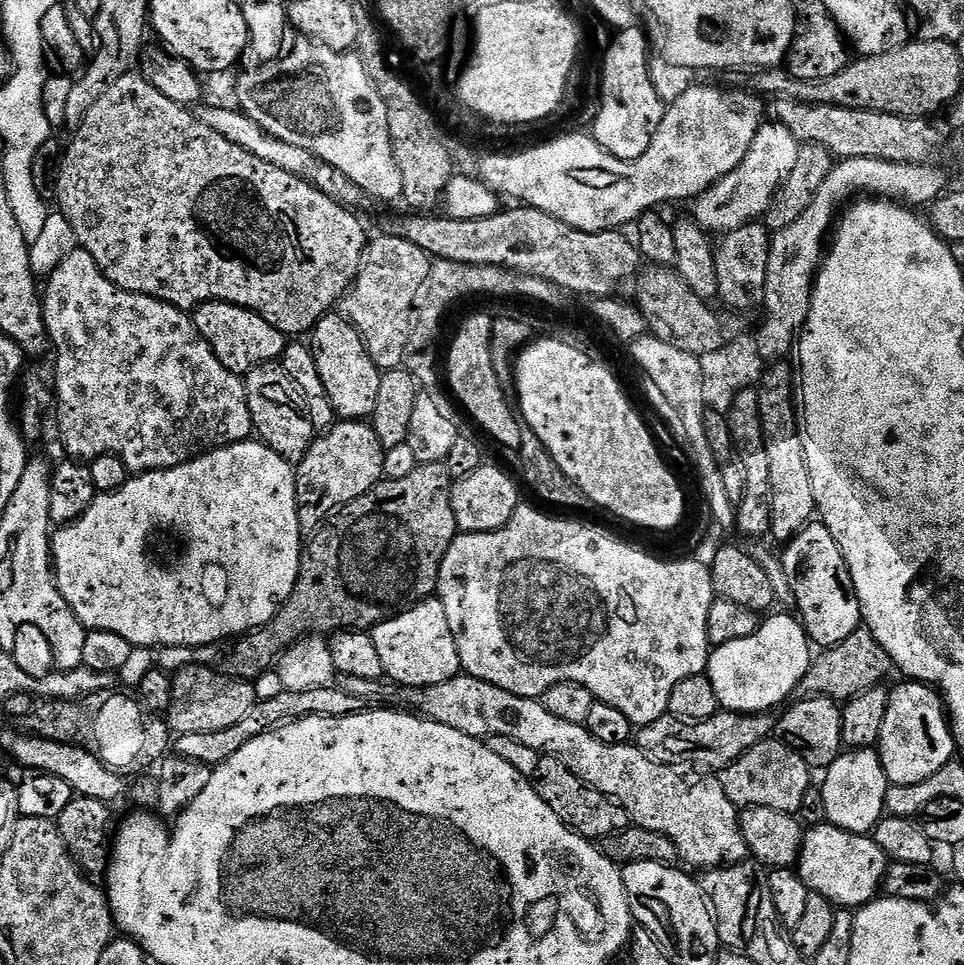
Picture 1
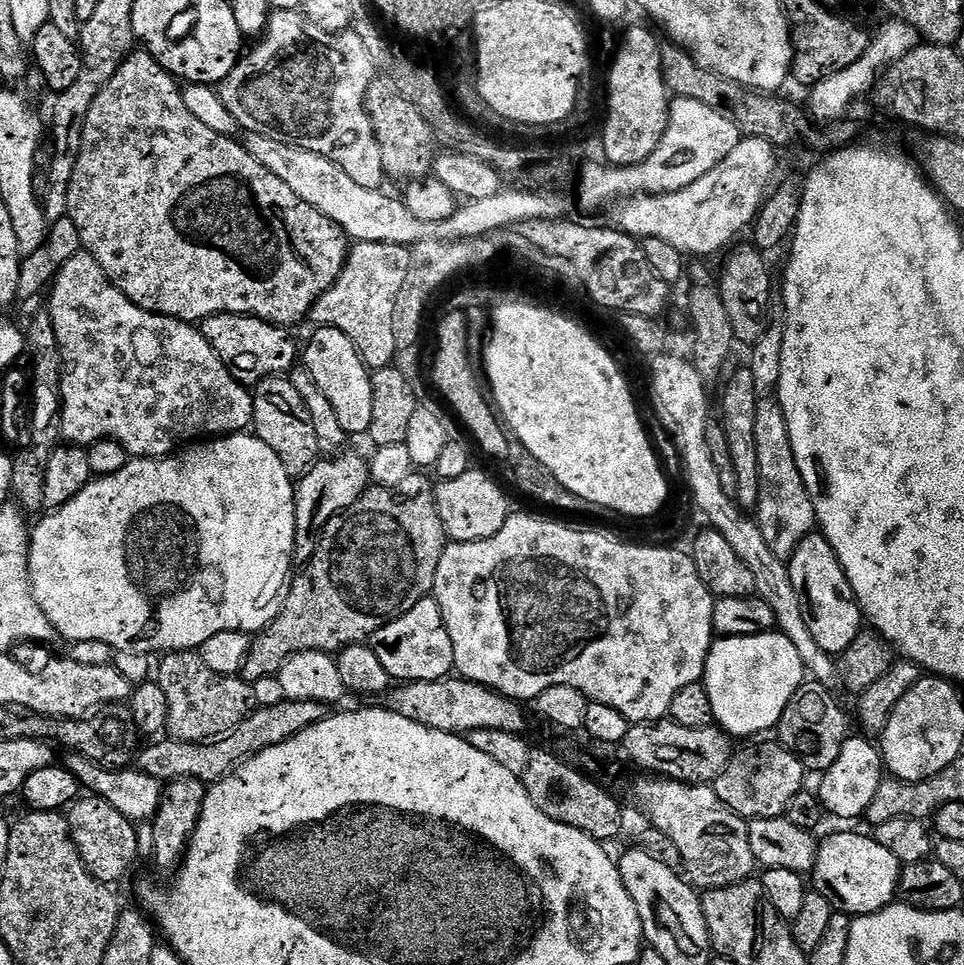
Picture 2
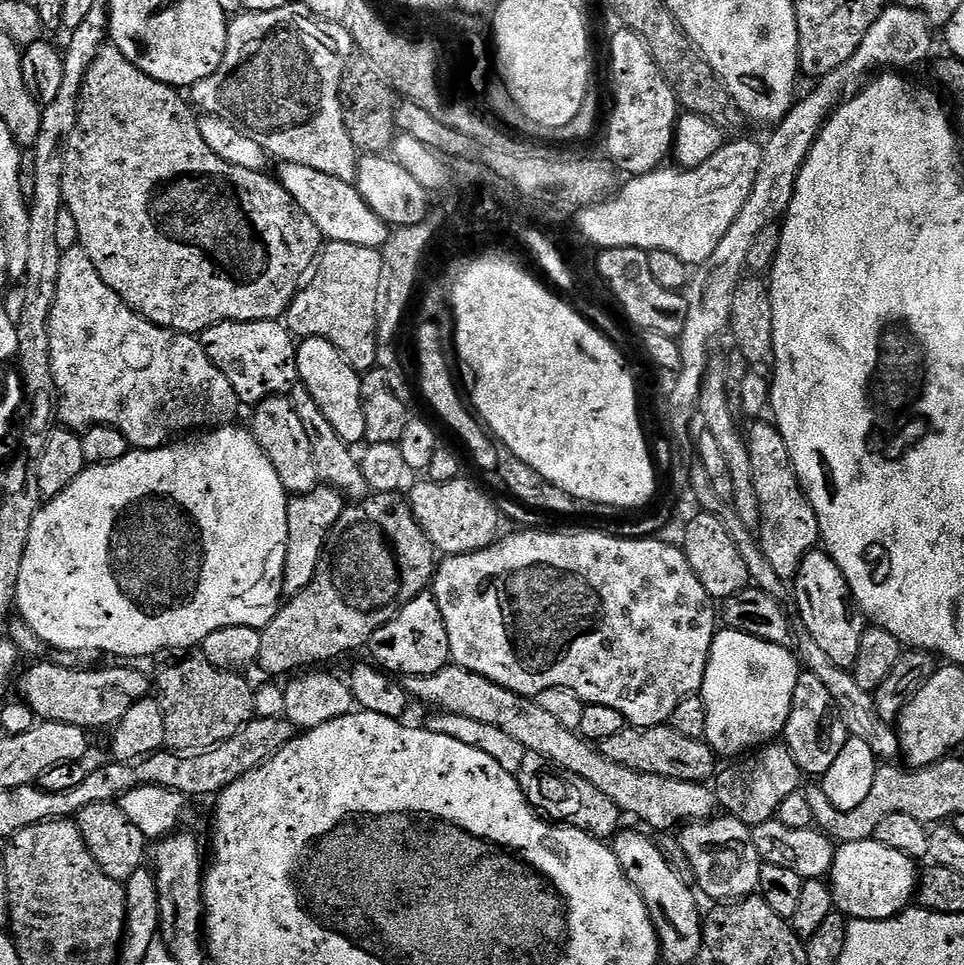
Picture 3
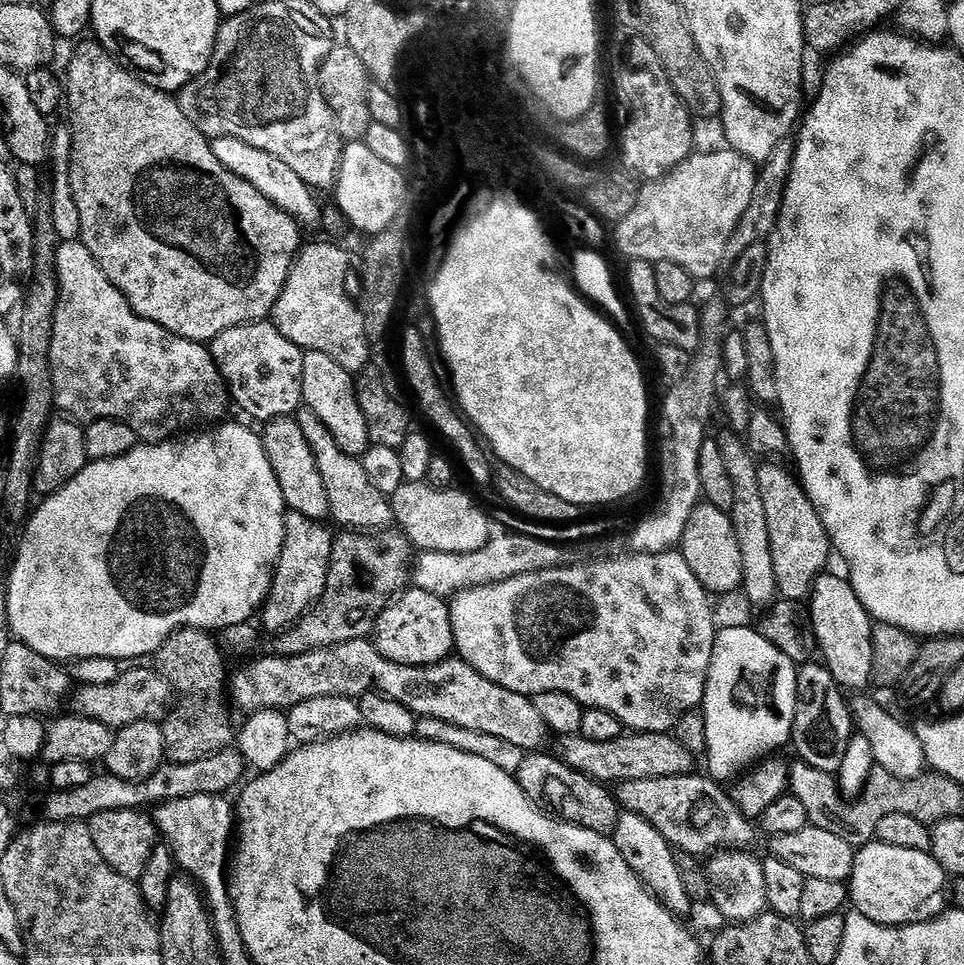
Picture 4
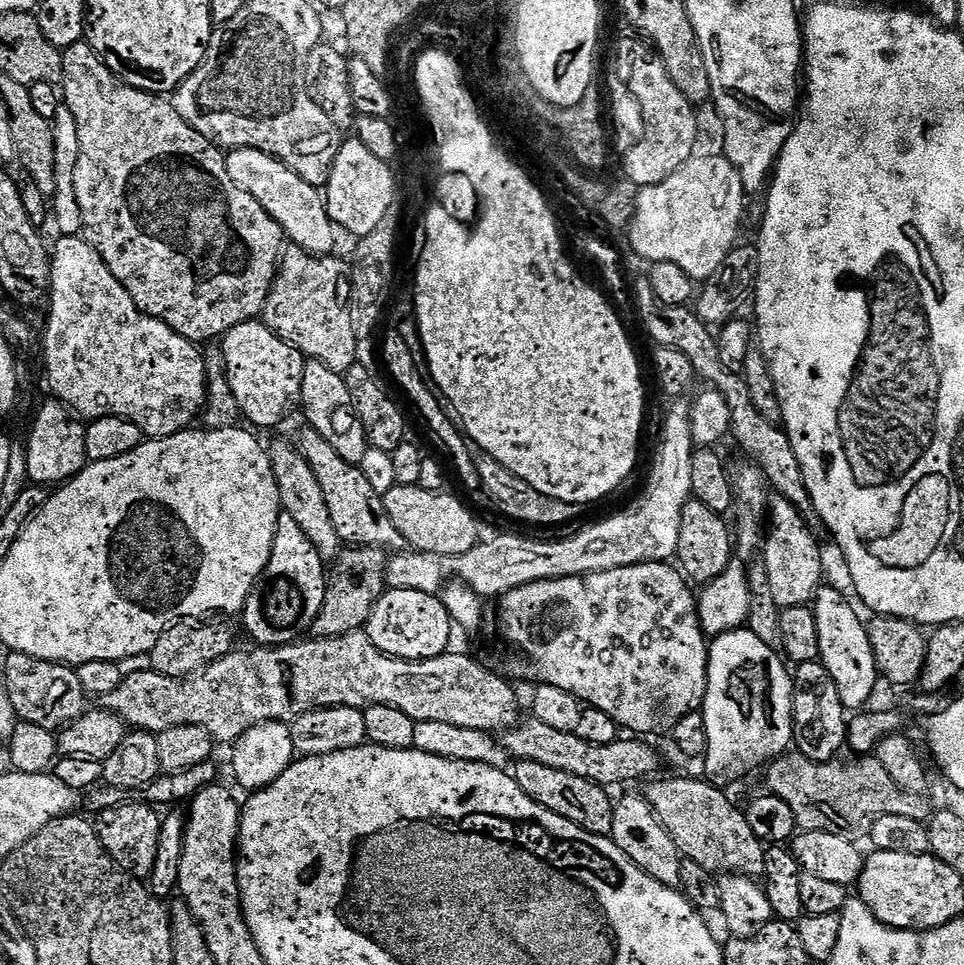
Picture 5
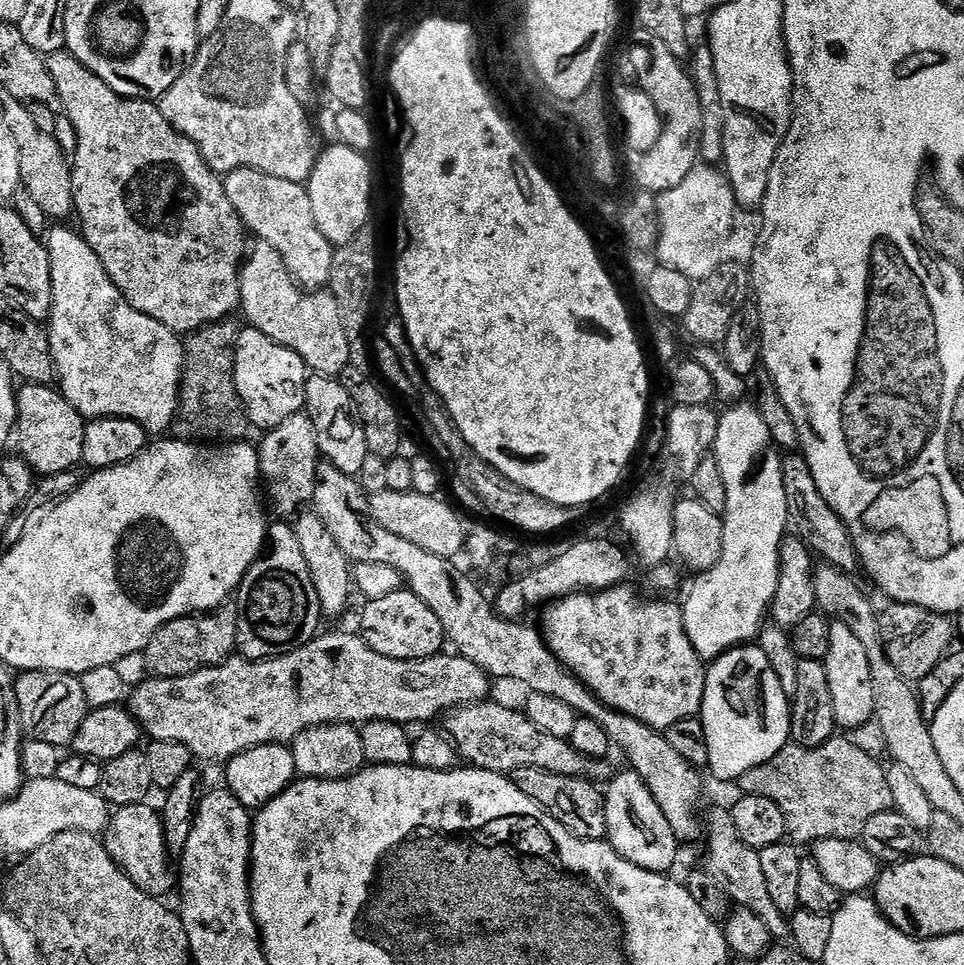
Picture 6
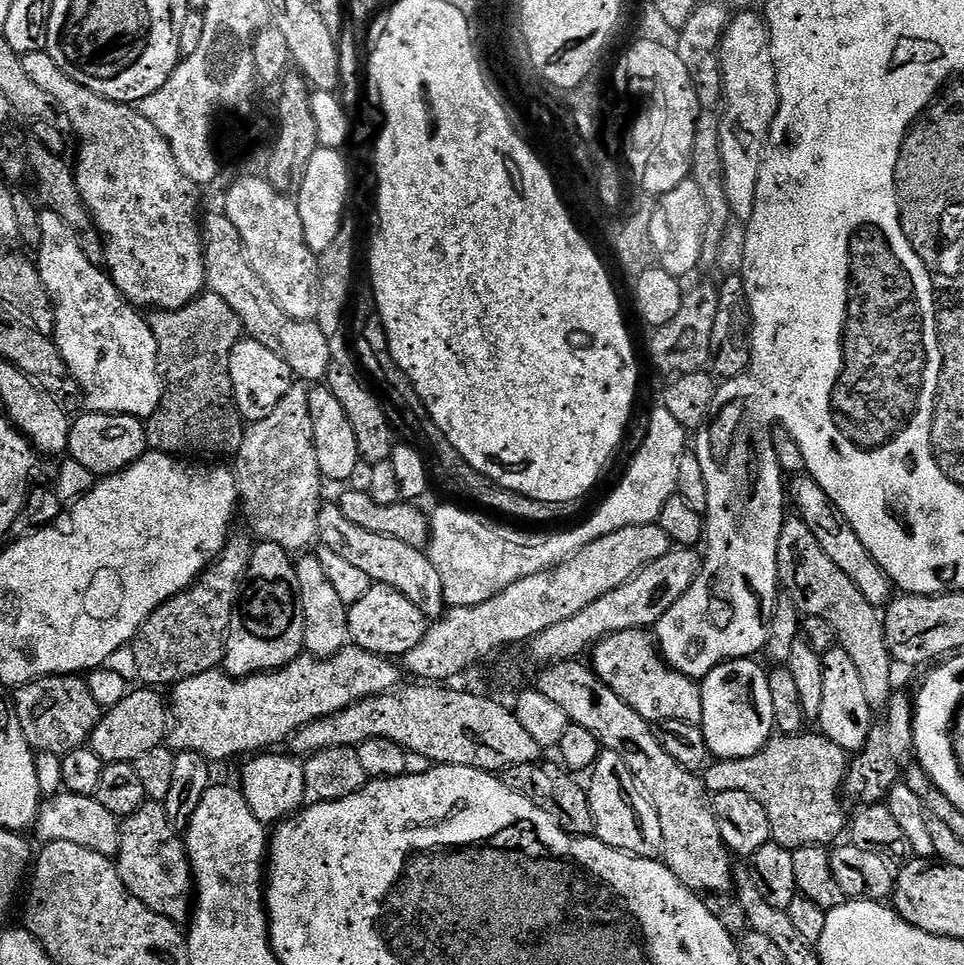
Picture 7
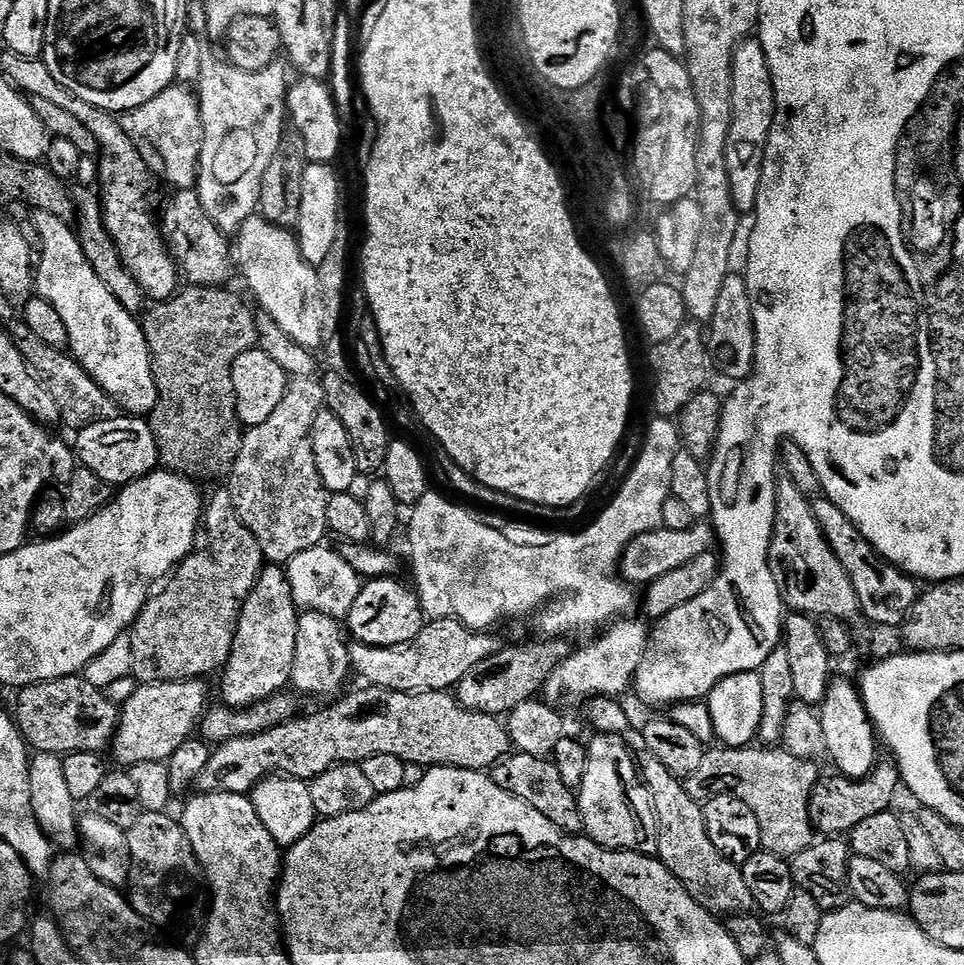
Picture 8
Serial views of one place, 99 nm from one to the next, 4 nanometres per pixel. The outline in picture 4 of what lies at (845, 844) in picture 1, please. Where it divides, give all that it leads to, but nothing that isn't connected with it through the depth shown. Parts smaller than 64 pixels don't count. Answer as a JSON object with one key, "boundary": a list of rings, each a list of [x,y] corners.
{"boundary":[[[869,842],[856,852],[852,874],[846,881],[850,904],[870,922],[898,928],[917,923],[920,911],[946,888],[946,873],[938,866],[931,852],[902,850],[898,846],[886,846]]]}

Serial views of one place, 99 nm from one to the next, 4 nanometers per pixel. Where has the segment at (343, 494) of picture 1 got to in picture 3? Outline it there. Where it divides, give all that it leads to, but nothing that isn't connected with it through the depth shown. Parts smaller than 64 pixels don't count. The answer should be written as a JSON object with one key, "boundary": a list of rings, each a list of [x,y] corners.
{"boundary":[[[317,486],[304,496],[292,496],[288,502],[288,545],[286,546],[286,566],[284,567],[285,597],[291,598],[306,590],[314,582],[318,562],[324,557],[324,546],[332,527],[344,513],[346,500],[331,486]]]}

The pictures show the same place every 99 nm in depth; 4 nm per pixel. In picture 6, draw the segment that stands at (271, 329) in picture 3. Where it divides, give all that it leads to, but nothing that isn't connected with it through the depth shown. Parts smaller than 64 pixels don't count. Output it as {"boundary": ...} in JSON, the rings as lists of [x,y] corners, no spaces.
{"boundary":[[[251,326],[245,327],[236,338],[236,357],[234,358],[234,382],[238,390],[240,405],[248,416],[248,423],[253,429],[267,430],[276,428],[286,418],[297,415],[304,408],[304,387],[308,384],[310,369],[302,362],[302,358],[294,350],[266,338],[262,330]]]}

